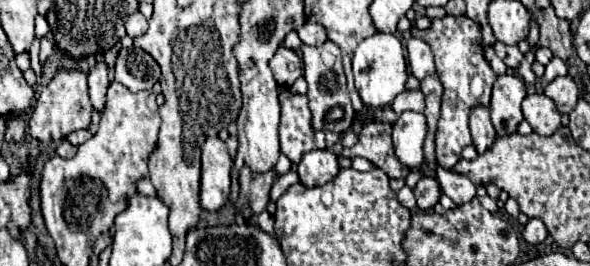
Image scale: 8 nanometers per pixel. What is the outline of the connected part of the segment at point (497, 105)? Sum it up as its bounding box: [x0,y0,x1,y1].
[491,73,525,137]

